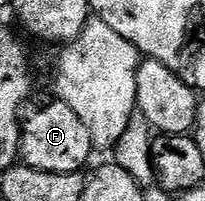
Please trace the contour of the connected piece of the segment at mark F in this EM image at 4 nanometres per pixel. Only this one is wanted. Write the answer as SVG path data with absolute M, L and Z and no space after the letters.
M60 100L40 109L31 107L25 112L21 126L21 160L27 167L42 172L77 174L93 158L93 138L78 115Z

